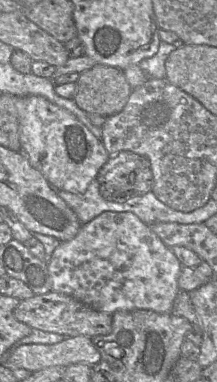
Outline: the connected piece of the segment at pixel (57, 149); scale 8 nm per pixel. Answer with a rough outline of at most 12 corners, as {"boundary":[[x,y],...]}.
{"boundary":[[16,101],[21,150],[52,187],[84,193],[110,155],[72,113]]}

